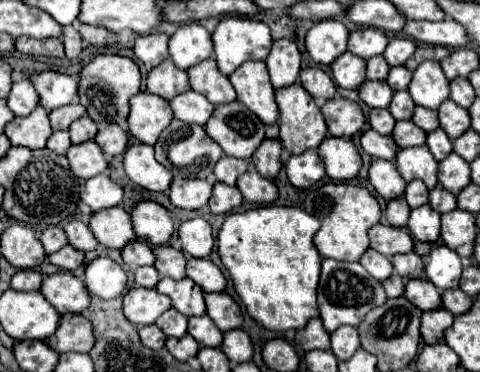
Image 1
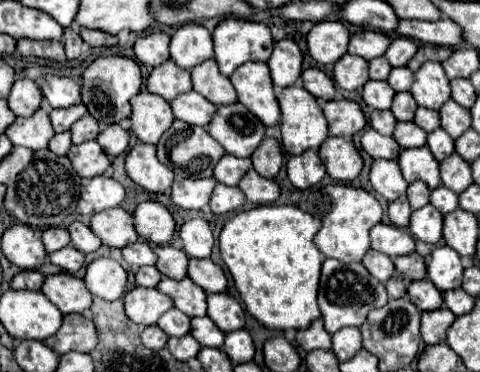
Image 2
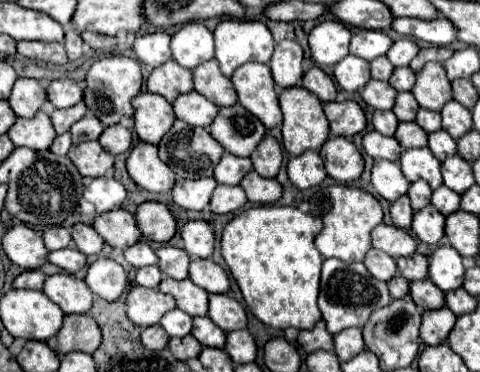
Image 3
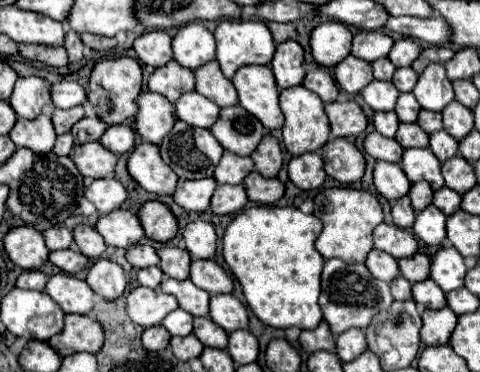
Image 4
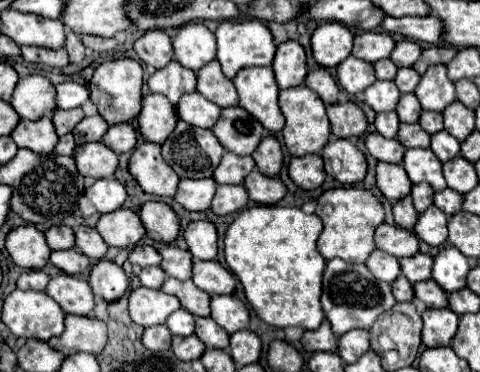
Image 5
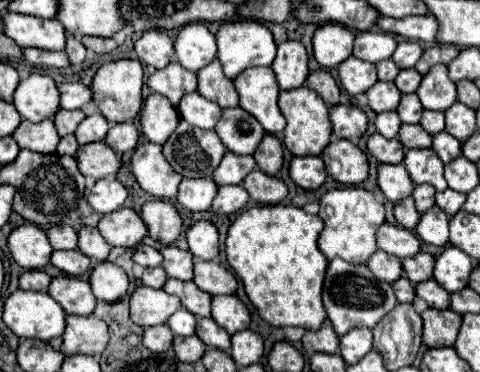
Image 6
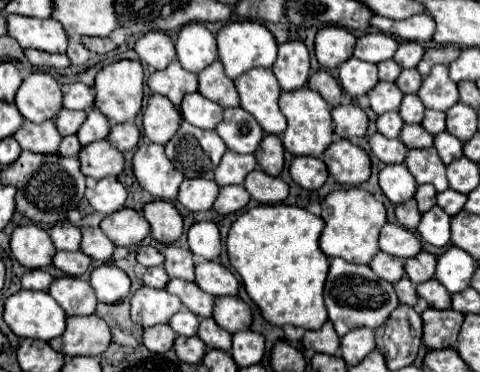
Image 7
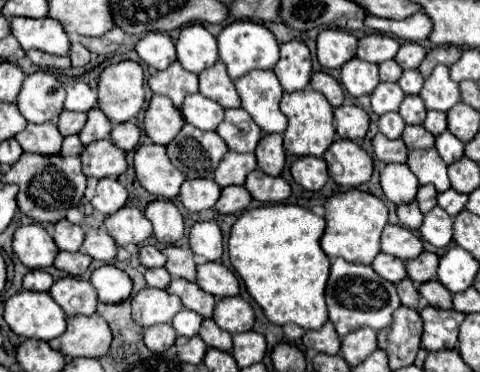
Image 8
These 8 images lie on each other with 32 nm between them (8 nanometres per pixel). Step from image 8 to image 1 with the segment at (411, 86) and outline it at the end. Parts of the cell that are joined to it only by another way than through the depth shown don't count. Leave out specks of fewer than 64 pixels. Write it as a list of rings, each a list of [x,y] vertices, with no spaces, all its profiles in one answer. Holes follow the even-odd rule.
[[[394,66],[394,68],[390,68],[388,78],[386,78],[388,86],[390,86],[394,92],[396,92],[396,90],[406,90],[408,84],[410,84],[410,80],[412,80],[412,72],[410,72],[408,68],[404,68],[404,66]]]

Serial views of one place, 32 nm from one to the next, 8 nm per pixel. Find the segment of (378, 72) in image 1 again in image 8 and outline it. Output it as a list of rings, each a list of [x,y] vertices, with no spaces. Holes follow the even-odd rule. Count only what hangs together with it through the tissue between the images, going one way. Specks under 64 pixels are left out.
[[[388,60],[388,62],[380,64],[378,68],[380,68],[380,80],[382,82],[396,82],[402,74],[402,68],[394,60]]]

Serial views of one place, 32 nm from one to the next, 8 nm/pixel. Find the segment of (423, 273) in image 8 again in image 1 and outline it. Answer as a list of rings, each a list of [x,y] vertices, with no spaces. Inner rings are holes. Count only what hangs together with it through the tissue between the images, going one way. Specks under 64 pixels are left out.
[[[416,252],[392,256],[392,266],[400,278],[420,278],[424,272],[424,262]]]

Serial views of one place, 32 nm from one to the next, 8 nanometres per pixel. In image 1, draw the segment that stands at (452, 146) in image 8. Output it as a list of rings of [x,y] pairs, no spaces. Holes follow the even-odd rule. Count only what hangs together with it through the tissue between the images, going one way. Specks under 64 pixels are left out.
[[[436,128],[436,130],[428,132],[426,146],[430,148],[432,156],[434,156],[438,162],[444,160],[444,158],[452,152],[452,140],[446,136],[446,132],[444,132],[442,128]]]

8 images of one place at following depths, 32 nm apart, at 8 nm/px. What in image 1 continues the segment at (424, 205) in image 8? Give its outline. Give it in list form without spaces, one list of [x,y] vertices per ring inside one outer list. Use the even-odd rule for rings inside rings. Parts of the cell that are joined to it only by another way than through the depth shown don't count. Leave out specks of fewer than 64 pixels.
[[[412,180],[412,182],[408,182],[404,196],[406,196],[406,202],[410,208],[418,208],[428,202],[428,188],[422,180]]]

